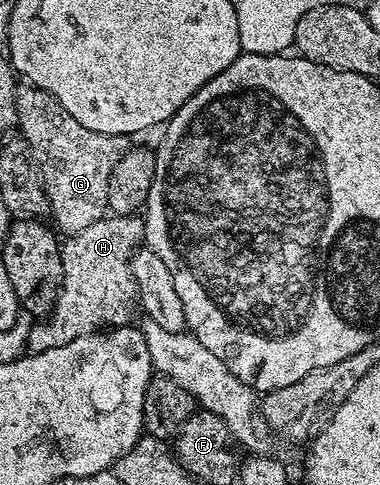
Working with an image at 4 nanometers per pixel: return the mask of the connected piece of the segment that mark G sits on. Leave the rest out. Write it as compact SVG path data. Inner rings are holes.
M20 86L16 93L16 105L19 114L17 127L27 139L27 144L31 146L31 156L35 158L39 176L43 178L43 188L51 206L49 215L50 218L55 218L54 226L60 232L72 233L86 229L99 218L106 216L109 211L109 177L117 161L121 161L123 154L129 150L128 136L97 133L93 129L85 129L81 121L74 119L73 113L66 111L49 92L42 91L39 87Z

